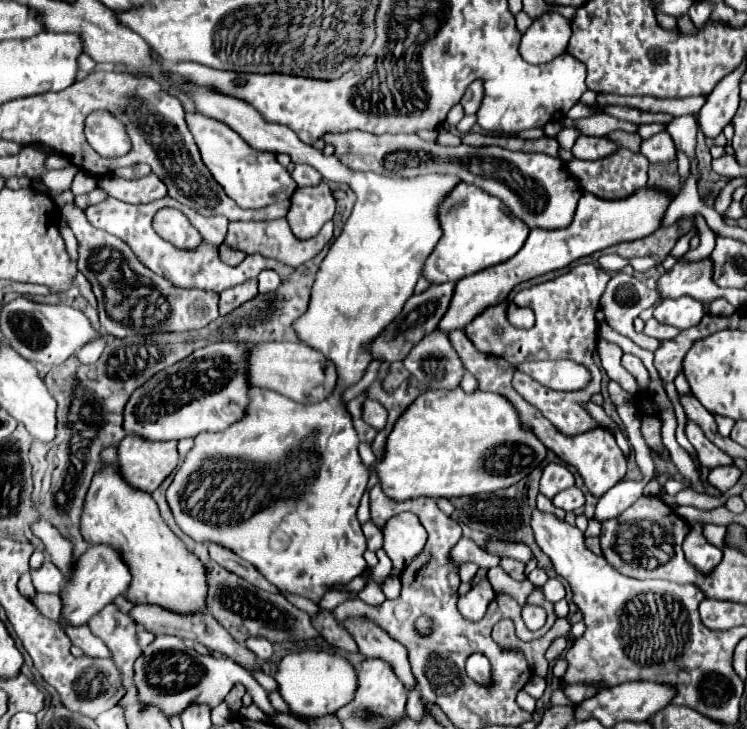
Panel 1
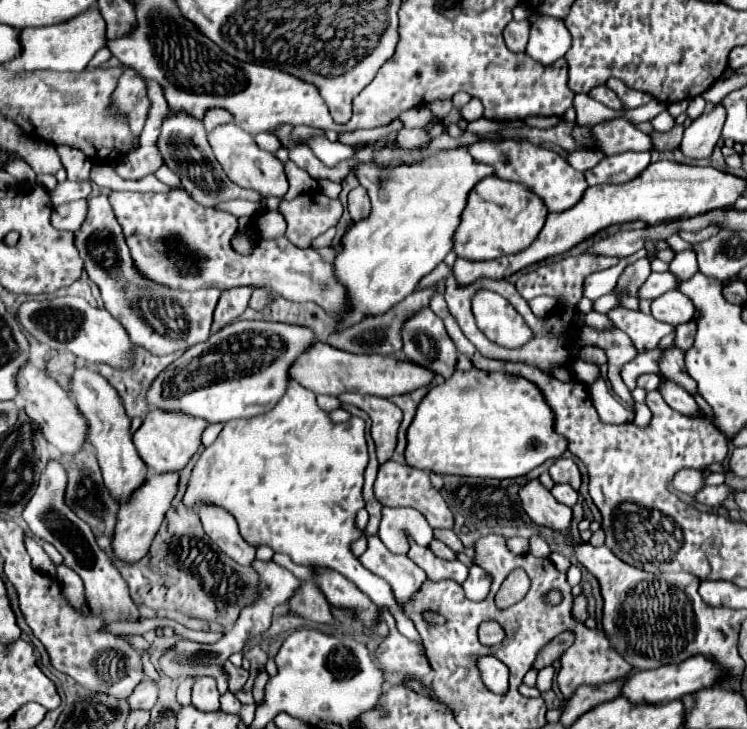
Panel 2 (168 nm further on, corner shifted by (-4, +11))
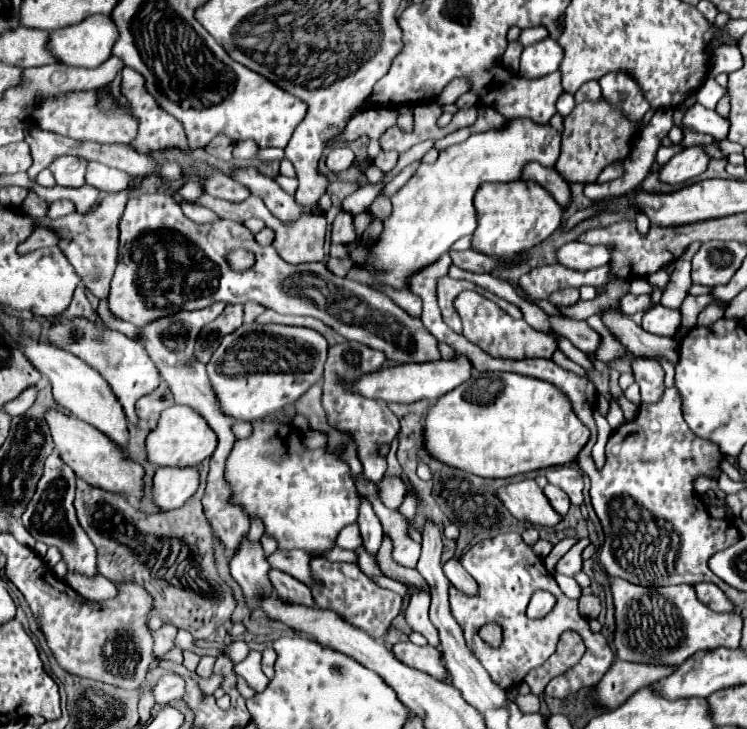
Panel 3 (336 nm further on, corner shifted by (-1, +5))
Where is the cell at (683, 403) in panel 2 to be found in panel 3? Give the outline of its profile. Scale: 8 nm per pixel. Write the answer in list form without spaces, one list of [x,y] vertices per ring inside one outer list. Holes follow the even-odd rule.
[[[632,357],[632,373],[640,385],[642,403],[656,403],[664,393],[664,369],[654,359]]]

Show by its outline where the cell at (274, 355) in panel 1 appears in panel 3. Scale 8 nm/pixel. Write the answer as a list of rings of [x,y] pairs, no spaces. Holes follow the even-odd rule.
[[[456,355],[454,359],[438,359],[430,363],[402,363],[394,367],[380,369],[376,373],[362,375],[356,383],[356,389],[360,395],[370,399],[382,399],[386,403],[414,403],[420,399],[436,401],[438,397],[446,395],[448,391],[456,389],[464,381],[468,381],[472,375],[472,363],[464,355]]]

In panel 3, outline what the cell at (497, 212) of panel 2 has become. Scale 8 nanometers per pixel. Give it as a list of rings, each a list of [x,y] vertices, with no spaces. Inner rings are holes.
[[[508,181],[508,183],[484,183],[474,205],[478,211],[478,229],[474,231],[472,249],[484,255],[512,257],[548,239],[562,223],[564,207],[534,181]]]

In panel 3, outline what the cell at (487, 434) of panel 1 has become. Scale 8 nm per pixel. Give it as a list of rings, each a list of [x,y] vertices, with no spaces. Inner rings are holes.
[[[518,373],[470,377],[462,387],[442,395],[426,413],[424,437],[428,453],[480,477],[512,477],[554,465],[572,463],[590,439],[570,399],[556,385]]]

